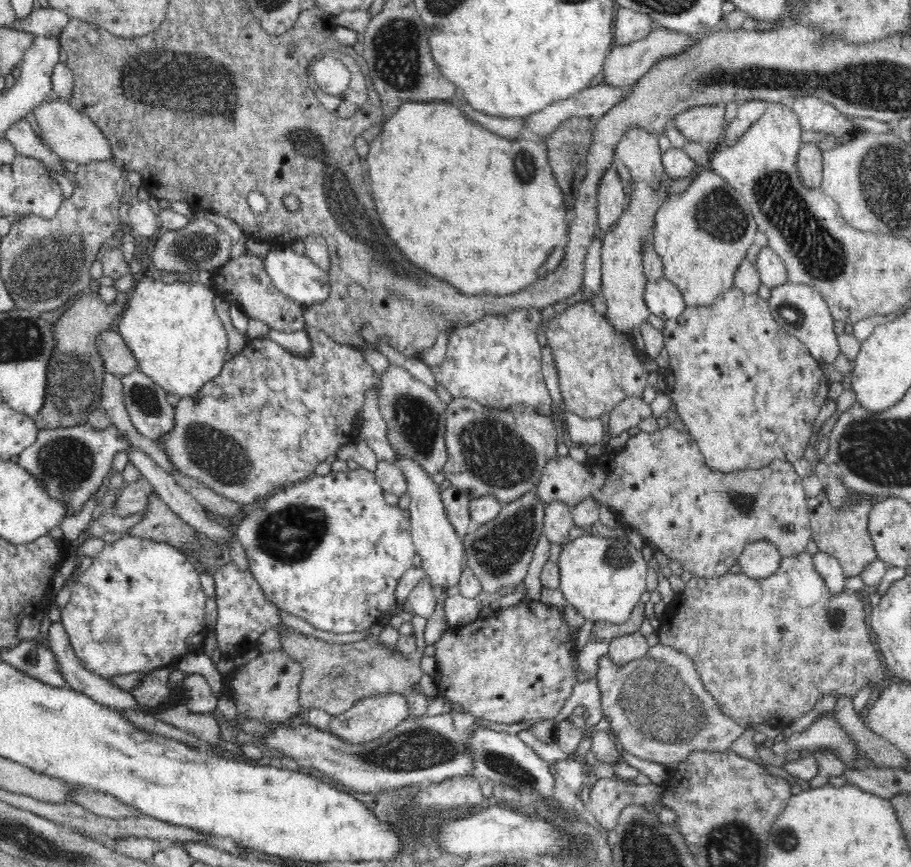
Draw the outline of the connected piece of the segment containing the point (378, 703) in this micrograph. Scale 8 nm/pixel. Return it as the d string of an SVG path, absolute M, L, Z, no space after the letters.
M400 694L366 696L344 714L336 715L334 720L330 722L329 732L346 742L364 744L364 742L380 738L385 732L394 729L400 722L408 718L411 710L412 708L407 707Z

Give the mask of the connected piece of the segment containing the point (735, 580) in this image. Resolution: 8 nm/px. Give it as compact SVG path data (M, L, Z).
M807 552L796 557L784 557L780 562L780 568L775 573L763 579L748 578L742 573L723 574L721 577L707 578L705 581L699 577L692 577L686 588L677 595L675 601L668 605L666 612L659 619L660 626L657 630L660 644L667 644L668 647L676 648L684 652L694 662L700 679L708 693L712 695L714 702L718 703L724 713L732 717L740 726L747 727L749 724L769 724L770 726L788 726L795 718L807 713L808 709L816 704L816 701L824 695L836 694L840 697L854 698L856 693L865 685L870 683L874 692L878 692L888 683L884 676L884 668L880 667L882 661L873 646L871 636L868 632L868 624L864 623L863 603L858 594L844 592L840 596L832 595L826 585L825 580L815 569L813 556Z

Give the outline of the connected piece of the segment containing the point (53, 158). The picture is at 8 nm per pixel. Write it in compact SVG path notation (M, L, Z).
M26 120L12 124L5 132L17 154L32 157L42 161L55 176L58 176L63 167L60 158L54 154L46 144L32 131L32 126Z

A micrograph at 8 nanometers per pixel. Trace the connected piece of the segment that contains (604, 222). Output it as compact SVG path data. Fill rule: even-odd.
M610 164L608 168L606 168L606 171L606 174L604 174L602 180L600 180L600 186L598 186L597 228L598 230L610 232L610 230L612 230L612 225L619 220L619 216L623 213L625 200L624 186L618 175L616 164Z

